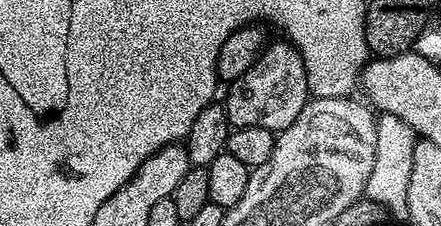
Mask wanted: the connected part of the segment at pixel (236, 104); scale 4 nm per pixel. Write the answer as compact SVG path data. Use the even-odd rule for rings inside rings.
M279 40L273 45L272 42L265 44L259 59L237 81L227 86L228 98L223 98L222 104L228 112L228 124L232 129L285 129L294 123L294 119L298 119L302 107L310 100L302 55L287 40Z

